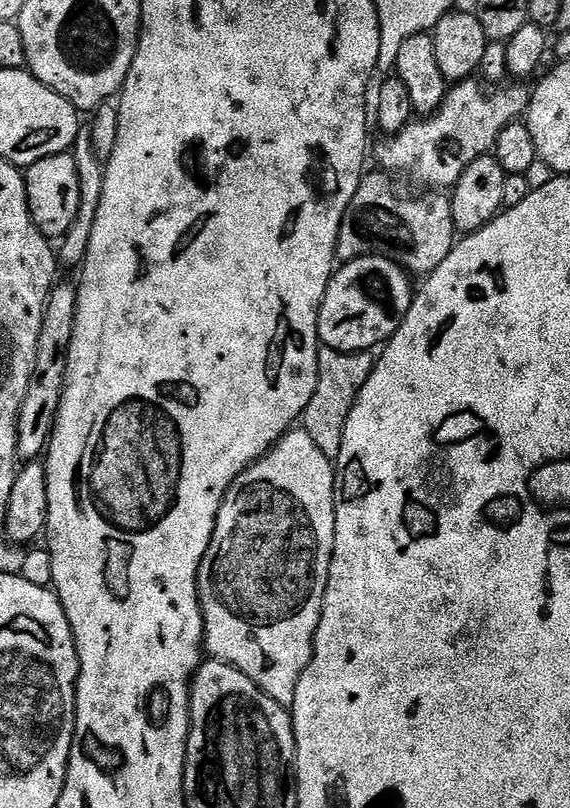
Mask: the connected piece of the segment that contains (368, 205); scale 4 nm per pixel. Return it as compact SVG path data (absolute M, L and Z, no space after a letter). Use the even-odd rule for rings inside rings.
M383 170L375 171L360 179L354 198L350 198L350 206L340 223L337 257L347 262L359 256L384 256L413 277L427 278L446 262L458 239L451 199L444 194L420 194L424 196L417 200L400 196L392 185L393 177Z

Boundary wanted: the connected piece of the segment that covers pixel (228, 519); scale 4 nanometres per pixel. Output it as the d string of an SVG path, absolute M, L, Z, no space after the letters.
M303 430L287 432L278 443L234 478L234 482L226 490L222 498L222 506L216 515L216 525L210 546L200 563L200 572L196 575L196 589L200 592L200 609L204 619L204 643L207 655L213 660L234 666L250 678L274 702L290 706L294 702L294 690L306 670L312 657L312 643L318 630L318 622L322 618L322 602L326 594L326 582L330 574L330 562L334 550L334 518L336 517L336 469L333 461L318 450L318 446L310 439L310 434Z

